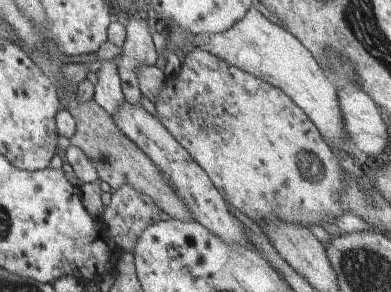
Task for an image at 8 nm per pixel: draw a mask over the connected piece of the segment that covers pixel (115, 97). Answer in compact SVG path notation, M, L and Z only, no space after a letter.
M110 61L100 62L100 69L97 71L98 82L94 86L93 100L103 107L111 116L120 111L124 103L124 92L121 91L121 80L117 73L117 66Z

